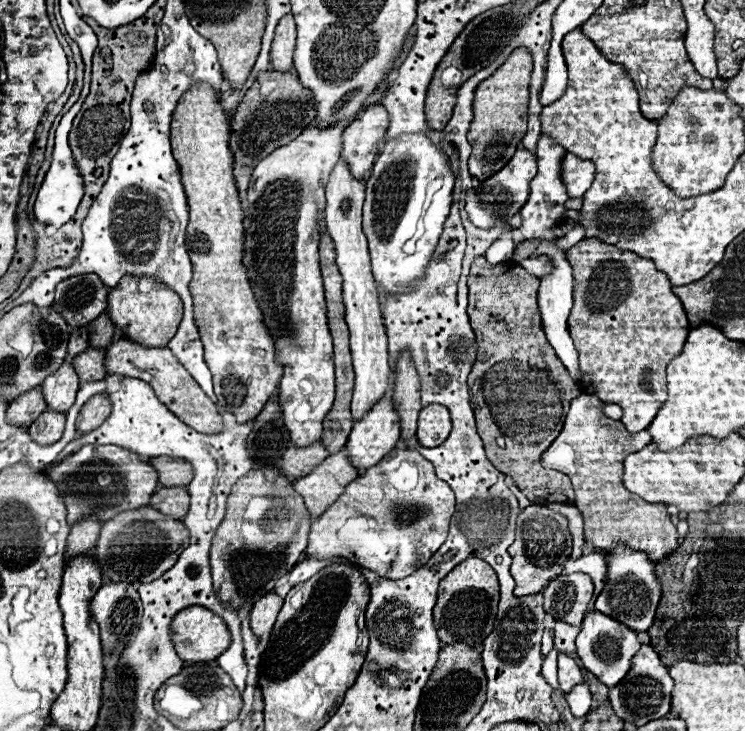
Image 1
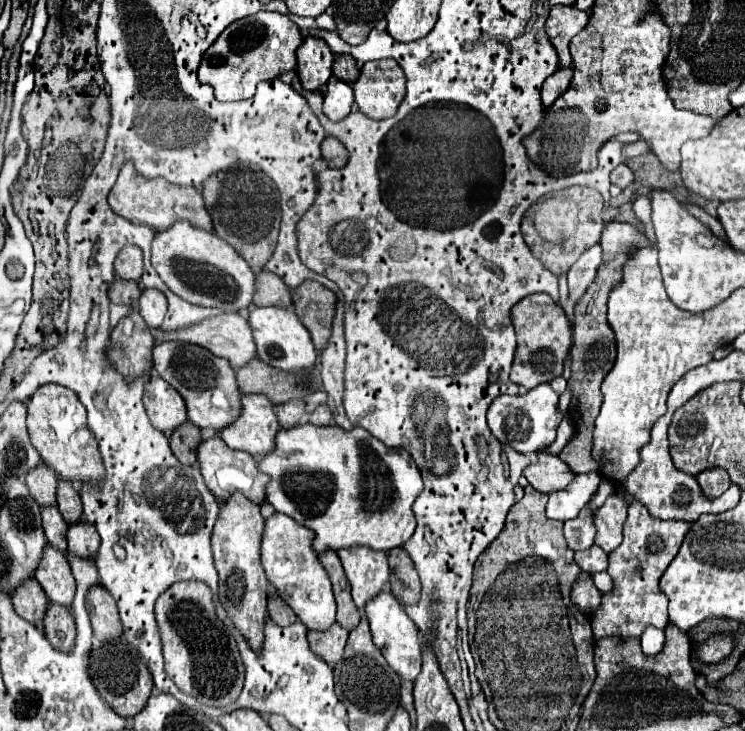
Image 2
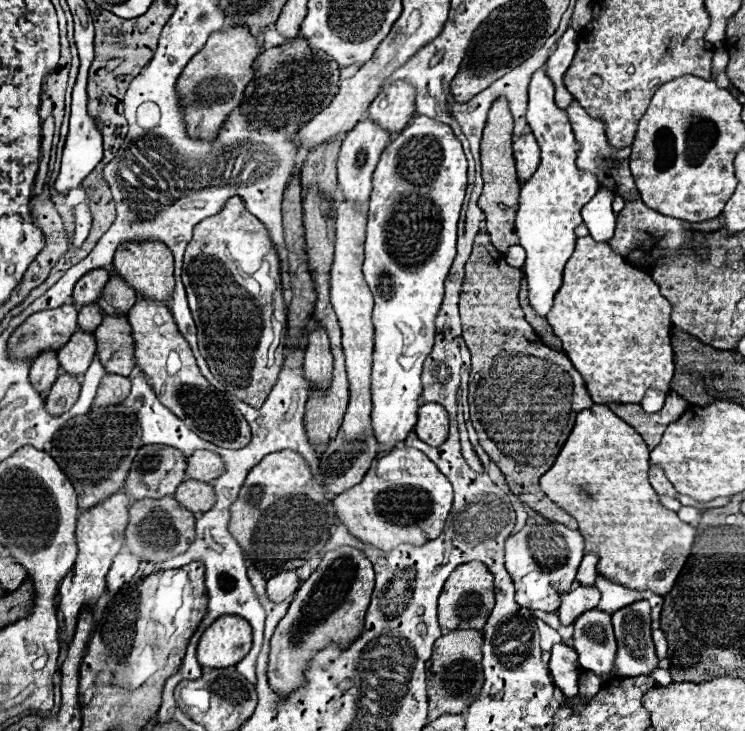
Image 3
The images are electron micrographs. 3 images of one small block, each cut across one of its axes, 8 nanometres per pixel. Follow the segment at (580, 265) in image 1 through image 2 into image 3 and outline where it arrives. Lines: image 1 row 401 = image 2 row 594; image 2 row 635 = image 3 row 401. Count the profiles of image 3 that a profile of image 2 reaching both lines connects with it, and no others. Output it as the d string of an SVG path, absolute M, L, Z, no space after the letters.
M586 236L576 240L576 250L564 266L564 282L556 292L548 320L554 334L562 340L566 356L582 374L594 404L640 404L648 390L670 392L674 376L670 310L670 302L660 294L660 286L648 272L630 266L620 254L614 254L608 242L596 242Z

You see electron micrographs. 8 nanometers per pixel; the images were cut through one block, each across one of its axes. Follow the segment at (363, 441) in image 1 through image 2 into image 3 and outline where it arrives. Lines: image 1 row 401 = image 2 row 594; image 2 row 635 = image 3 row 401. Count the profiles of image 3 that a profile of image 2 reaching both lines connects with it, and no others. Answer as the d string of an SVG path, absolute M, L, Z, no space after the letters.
M418 116L412 122L408 122L408 126L398 134L396 140L392 140L388 144L388 148L382 152L382 158L374 170L372 176L372 194L370 194L370 212L368 212L368 232L366 232L366 258L364 258L364 278L374 294L374 328L376 328L376 346L374 346L374 366L372 366L372 428L374 428L374 436L378 440L378 444L392 448L398 442L402 442L414 428L416 420L418 420L418 400L422 394L422 382L420 382L420 374L422 374L422 362L426 360L426 356L430 354L432 346L434 346L434 318L436 312L440 310L442 304L442 296L444 296L444 280L448 276L448 270L454 262L456 256L456 224L460 218L460 208L462 208L462 200L466 194L466 156L462 152L462 144L458 142L458 138L454 136L452 128L430 120L426 116Z

